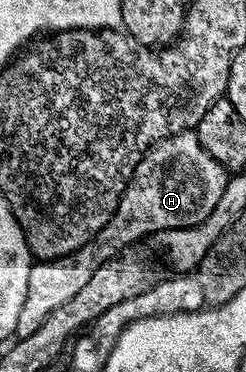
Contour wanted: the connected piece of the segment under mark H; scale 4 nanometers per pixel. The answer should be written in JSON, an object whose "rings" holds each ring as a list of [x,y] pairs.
{"rings":[[[196,130],[181,131],[153,144],[137,162],[127,189],[121,195],[117,212],[91,242],[73,255],[33,263],[27,277],[27,297],[23,297],[23,309],[19,309],[16,338],[31,337],[46,317],[55,313],[59,305],[71,301],[71,297],[75,297],[75,293],[79,293],[83,284],[95,274],[95,269],[99,269],[99,265],[107,262],[112,255],[144,240],[141,239],[144,235],[152,236],[158,231],[170,231],[176,227],[194,227],[203,221],[203,217],[219,205],[219,197],[223,197],[223,189],[229,180],[225,166],[203,149]]]}

